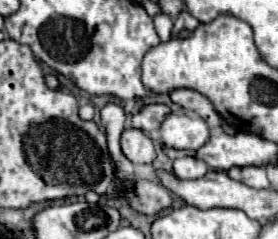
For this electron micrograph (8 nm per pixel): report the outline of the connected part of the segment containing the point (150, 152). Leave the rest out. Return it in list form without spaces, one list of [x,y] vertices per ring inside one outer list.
[[[126,128],[122,132],[122,152],[132,164],[152,164],[156,158],[156,150],[152,140],[142,132],[134,128]]]

